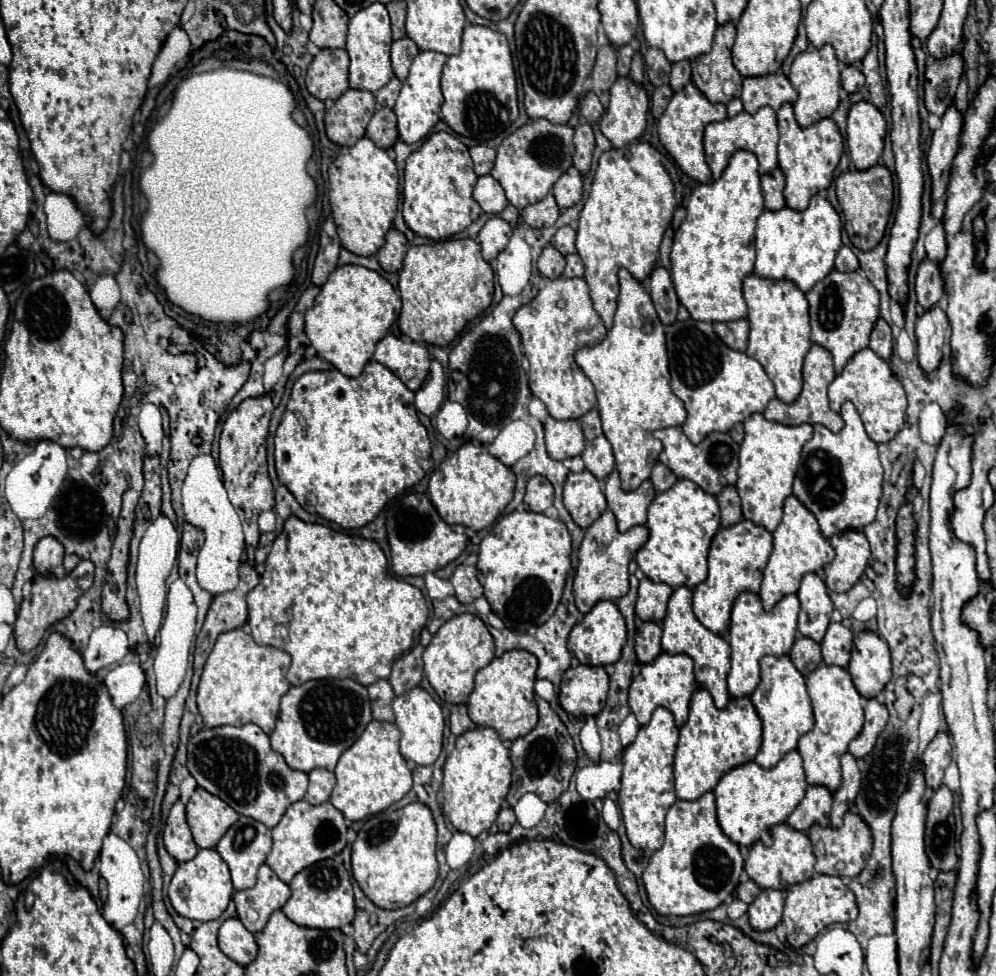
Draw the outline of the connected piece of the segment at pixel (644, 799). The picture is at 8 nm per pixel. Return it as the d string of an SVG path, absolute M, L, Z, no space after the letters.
M657 707L647 725L639 727L637 739L625 747L621 765L621 789L619 789L619 807L623 823L627 827L627 837L633 847L657 851L665 839L665 815L669 807L677 801L673 787L673 753L677 747L679 729L673 715L665 707Z

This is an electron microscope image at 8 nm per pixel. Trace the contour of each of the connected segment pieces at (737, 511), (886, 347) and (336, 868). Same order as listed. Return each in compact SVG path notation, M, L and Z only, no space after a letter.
M733 485L725 487L717 495L717 501L719 501L719 507L721 507L721 527L735 525L737 521L743 519L743 515L741 515L741 501L739 501L737 489Z
M877 319L873 333L871 333L871 343L869 347L883 359L889 359L893 353L893 337L891 337L891 327L885 319Z
M325 859L311 867L305 867L289 883L291 897L283 907L283 913L297 925L315 927L315 929L339 929L353 921L355 917L355 899L353 885L341 861Z

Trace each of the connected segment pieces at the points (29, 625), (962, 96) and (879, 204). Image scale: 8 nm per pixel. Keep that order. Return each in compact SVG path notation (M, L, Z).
M83 559L69 575L65 575L61 579L49 577L49 575L37 575L35 581L33 581L31 599L23 599L19 613L17 613L17 625L15 625L17 647L21 651L31 651L43 639L45 631L53 623L63 619L65 615L69 615L75 609L77 599L93 585L93 575L95 575L95 565L89 559Z
M965 77L961 79L961 83L959 83L959 87L957 87L957 95L955 95L955 107L959 109L959 111L963 111L963 109L967 109L967 105L969 105L969 101L967 101L967 81L965 81Z
M873 165L865 171L845 171L835 179L837 199L845 215L845 231L851 243L861 251L871 251L883 239L893 203L893 179L885 165Z

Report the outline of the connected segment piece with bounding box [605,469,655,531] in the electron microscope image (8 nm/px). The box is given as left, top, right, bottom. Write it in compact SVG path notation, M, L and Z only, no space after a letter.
M613 469L611 475L605 479L605 497L607 507L617 517L619 531L627 531L647 521L647 507L655 497L655 489L647 479L635 491L623 491L619 485L619 473Z

